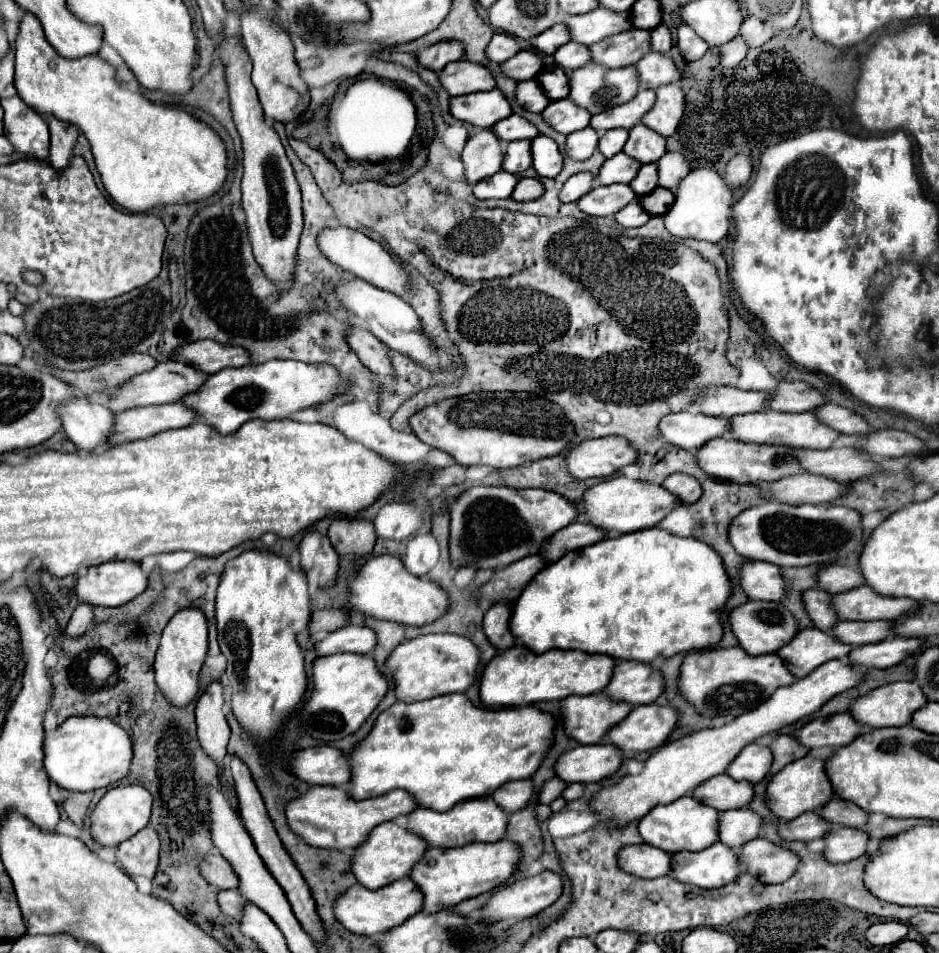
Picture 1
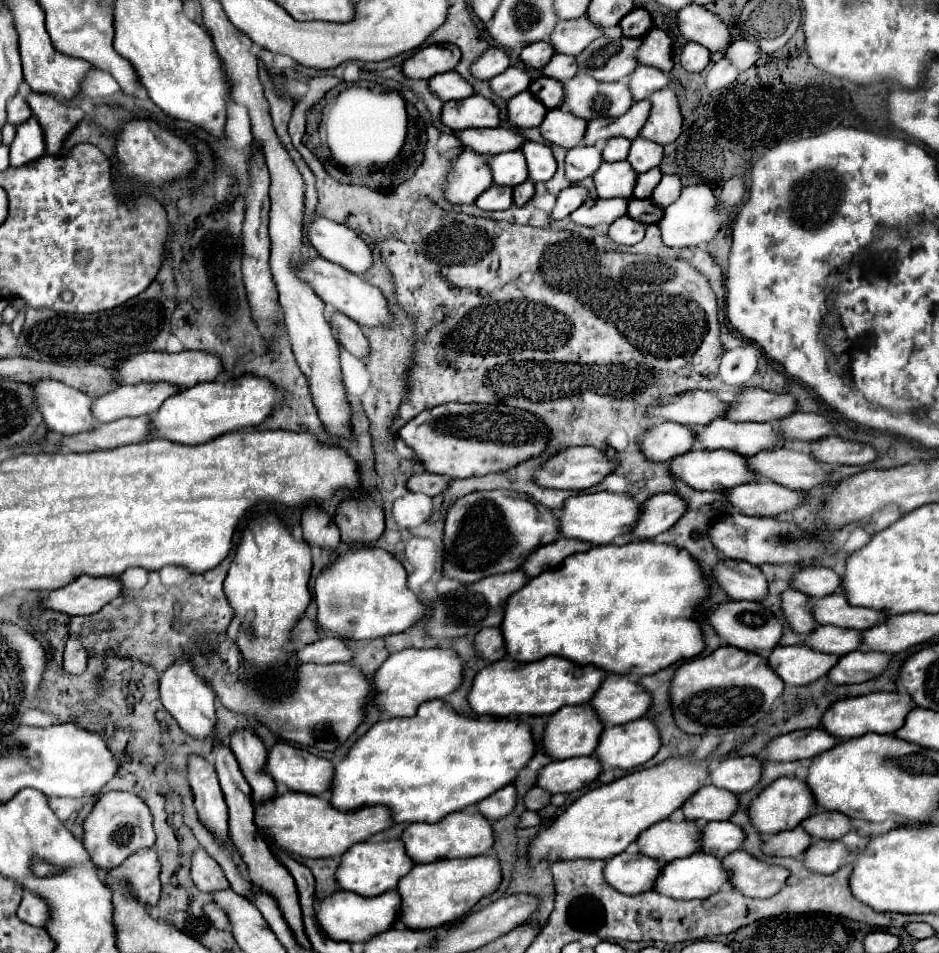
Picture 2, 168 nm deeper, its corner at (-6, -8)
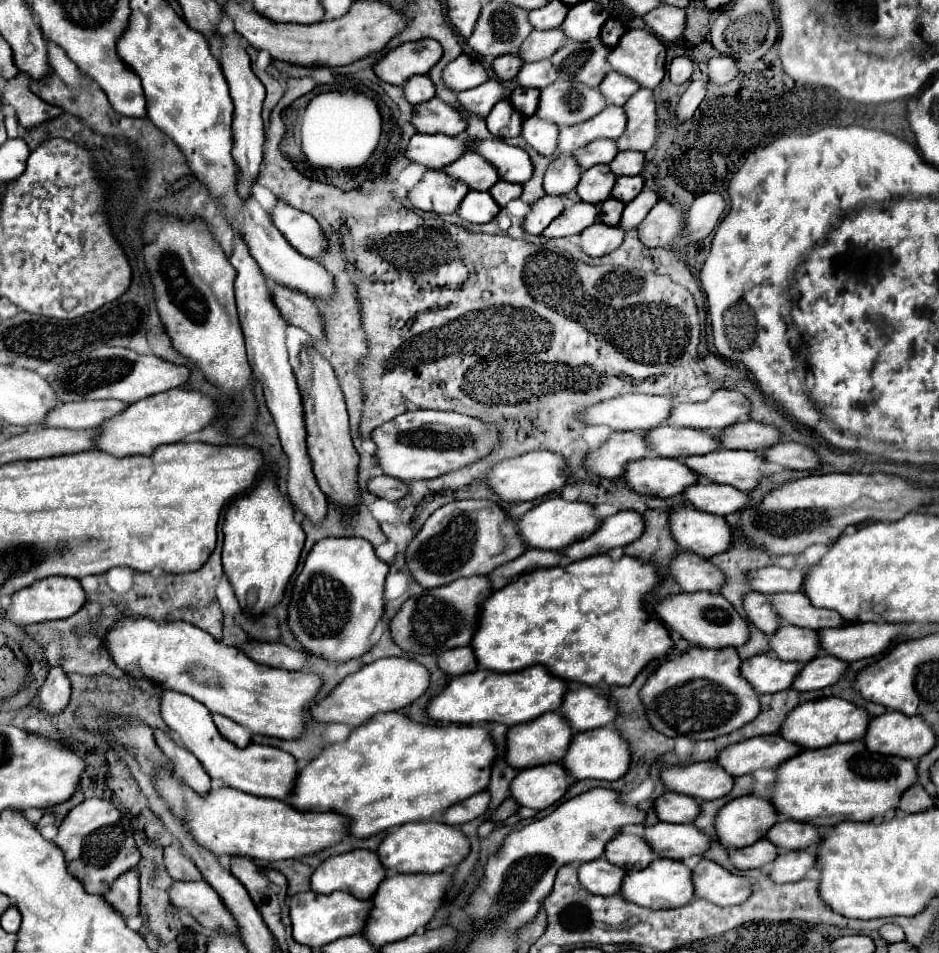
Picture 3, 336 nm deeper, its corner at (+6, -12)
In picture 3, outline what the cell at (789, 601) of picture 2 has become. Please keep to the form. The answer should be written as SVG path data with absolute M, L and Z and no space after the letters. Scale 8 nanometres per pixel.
M749 592L743 600L743 606L749 620L767 636L771 636L771 632L775 632L781 626L781 618L777 616L777 612L773 612L773 606L769 604L769 596L759 592Z

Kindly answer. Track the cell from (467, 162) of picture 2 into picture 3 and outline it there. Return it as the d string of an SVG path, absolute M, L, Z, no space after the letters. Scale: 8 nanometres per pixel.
M427 170L423 180L409 192L409 200L419 210L453 214L467 192L469 186L453 180L451 176L445 176L445 170Z

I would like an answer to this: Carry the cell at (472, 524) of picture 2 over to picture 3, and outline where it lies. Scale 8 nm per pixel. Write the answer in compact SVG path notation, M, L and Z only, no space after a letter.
M453 500L429 516L407 548L407 566L423 588L439 588L457 578L493 572L527 550L517 524L493 500Z

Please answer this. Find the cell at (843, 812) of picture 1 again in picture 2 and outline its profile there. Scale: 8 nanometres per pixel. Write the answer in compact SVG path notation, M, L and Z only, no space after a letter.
M815 810L813 816L805 818L801 822L801 828L807 830L807 834L813 840L839 840L841 836L845 836L851 830L849 818L843 816L841 812L821 812Z

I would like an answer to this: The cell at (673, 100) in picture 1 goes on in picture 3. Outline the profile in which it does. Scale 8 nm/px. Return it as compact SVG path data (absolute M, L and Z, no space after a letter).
M639 88L623 106L627 112L627 130L615 140L619 150L647 152L657 136L657 108L653 90Z

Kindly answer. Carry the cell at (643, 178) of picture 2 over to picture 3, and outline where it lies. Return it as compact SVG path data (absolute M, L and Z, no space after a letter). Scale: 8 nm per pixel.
M619 176L613 188L613 198L621 202L631 202L643 190L643 176Z

